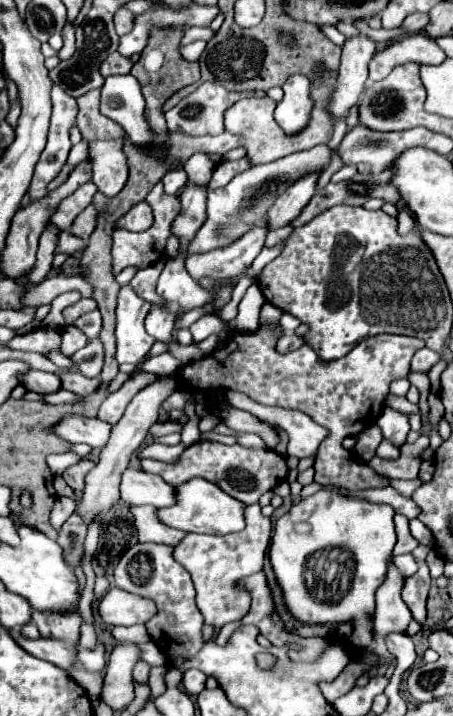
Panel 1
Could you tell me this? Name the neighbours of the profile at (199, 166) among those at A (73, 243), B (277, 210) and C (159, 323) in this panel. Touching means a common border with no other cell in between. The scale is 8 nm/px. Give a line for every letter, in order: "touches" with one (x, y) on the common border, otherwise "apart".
A: apart
B: apart
C: apart

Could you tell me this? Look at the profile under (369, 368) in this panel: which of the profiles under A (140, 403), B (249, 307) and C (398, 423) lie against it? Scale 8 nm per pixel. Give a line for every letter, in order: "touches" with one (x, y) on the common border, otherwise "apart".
A: touches (176, 380)
B: touches (256, 328)
C: touches (380, 414)

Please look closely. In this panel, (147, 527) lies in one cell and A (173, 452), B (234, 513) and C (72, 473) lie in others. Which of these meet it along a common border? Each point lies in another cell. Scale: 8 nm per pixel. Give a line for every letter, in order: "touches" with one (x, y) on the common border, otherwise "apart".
A: apart
B: touches (166, 524)
C: apart

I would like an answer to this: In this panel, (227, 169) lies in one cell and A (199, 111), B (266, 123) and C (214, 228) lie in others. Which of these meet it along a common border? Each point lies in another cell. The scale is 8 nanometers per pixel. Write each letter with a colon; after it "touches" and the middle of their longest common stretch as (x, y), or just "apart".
A: apart
B: touches (249, 159)
C: touches (232, 179)

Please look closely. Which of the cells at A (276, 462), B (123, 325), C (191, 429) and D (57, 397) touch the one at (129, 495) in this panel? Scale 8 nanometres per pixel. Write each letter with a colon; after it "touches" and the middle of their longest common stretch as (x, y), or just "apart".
A: touches (157, 474)
B: apart
C: apart
D: apart

